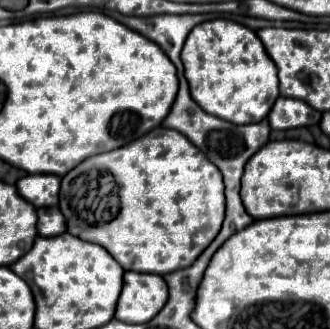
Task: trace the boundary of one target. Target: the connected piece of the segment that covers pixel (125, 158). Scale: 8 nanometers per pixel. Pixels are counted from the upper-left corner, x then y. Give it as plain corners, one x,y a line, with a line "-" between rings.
156,127
150,133
142,135
140,139
134,139
134,141
126,143
124,147
118,147
114,151
88,157
80,165
76,165
72,171
68,171
62,177
62,185
60,185
60,211
66,217
68,233
72,233
74,237
80,237
84,241
102,245
122,265
124,271
140,271
140,273
166,275
166,273
172,273
172,271
178,271
178,269
184,269
184,267
192,265
198,259
198,255
218,235
218,231
222,227
222,221
224,221
224,183
222,183
222,175
220,175
218,167
214,163
210,163
208,157
202,155
202,151
198,151
198,147
194,147
184,135
180,135
178,131
166,129
166,127

